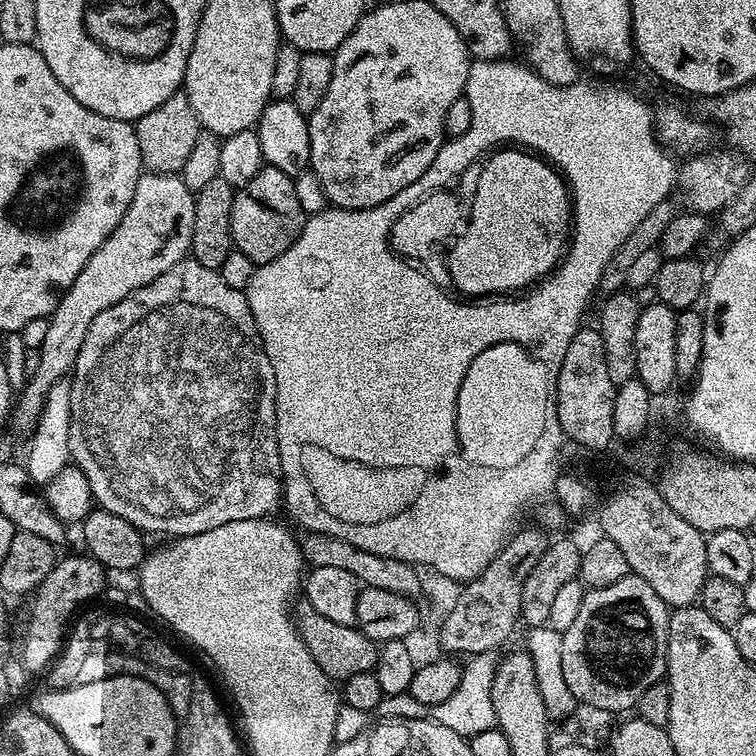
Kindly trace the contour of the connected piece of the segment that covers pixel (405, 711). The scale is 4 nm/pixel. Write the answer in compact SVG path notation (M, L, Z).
M482 652L471 657L472 660L467 665L463 665L458 690L446 698L446 702L438 702L429 705L418 702L410 693L385 696L381 700L379 713L383 719L401 719L401 720L423 720L429 715L434 722L442 726L447 726L449 730L454 730L454 734L471 738L482 734L486 730L496 727L496 715L494 714L494 702L492 701L492 687L494 686L494 676L498 665L497 657L492 652Z

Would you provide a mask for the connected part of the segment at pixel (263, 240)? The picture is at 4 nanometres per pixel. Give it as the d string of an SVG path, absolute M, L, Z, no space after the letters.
M265 166L244 187L235 189L230 214L232 242L235 251L252 260L253 265L259 266L278 258L278 254L286 251L304 229L306 213L298 202L298 194L294 194L295 185L295 179L282 170Z

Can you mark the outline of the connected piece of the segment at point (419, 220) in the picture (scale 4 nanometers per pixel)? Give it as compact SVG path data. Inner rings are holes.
M479 163L472 164L461 176L461 182L451 190L441 190L431 192L429 196L421 196L418 203L406 209L392 224L390 237L392 251L409 262L415 262L417 265L420 263L424 268L443 269L446 264L446 245L457 235L465 219L465 209L469 207L472 196L476 192L482 169ZM460 219L462 219L461 224ZM456 227L458 227L457 232ZM444 243L446 243L445 248Z

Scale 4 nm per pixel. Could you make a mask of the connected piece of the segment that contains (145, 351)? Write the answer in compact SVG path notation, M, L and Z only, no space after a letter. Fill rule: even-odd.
M179 260L166 274L154 278L134 294L112 304L98 318L90 322L86 338L78 350L76 367L70 376L70 432L69 454L75 467L86 474L90 482L93 501L110 514L126 518L141 533L165 532L168 538L193 536L214 526L226 526L226 522L239 520L263 520L282 504L282 477L280 474L280 451L276 437L276 379L274 366L266 358L266 350L260 341L254 314L244 292L234 290L222 282L219 271L202 266L197 260Z

